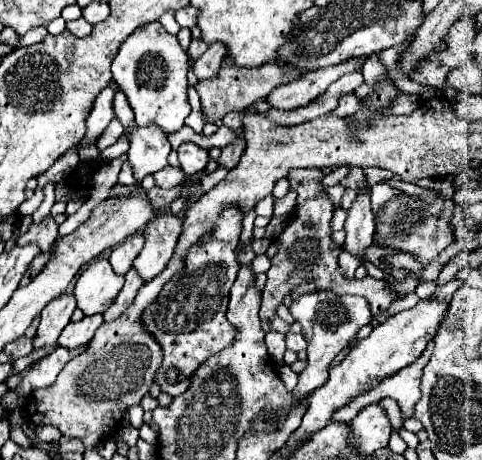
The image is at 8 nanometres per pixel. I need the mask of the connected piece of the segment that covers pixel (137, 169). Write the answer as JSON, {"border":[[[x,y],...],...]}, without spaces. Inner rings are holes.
{"border":[[[133,125],[127,133],[129,139],[129,163],[133,165],[133,173],[137,183],[149,173],[157,173],[167,165],[167,157],[173,151],[163,129],[155,125]]]}

